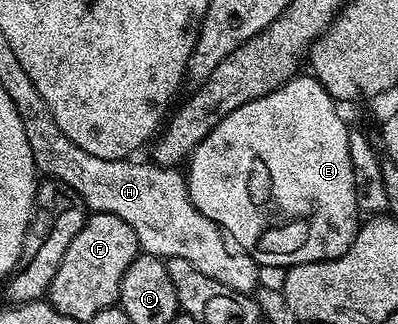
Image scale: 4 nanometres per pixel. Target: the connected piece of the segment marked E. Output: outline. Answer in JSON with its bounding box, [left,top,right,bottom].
[186,73,360,269]

